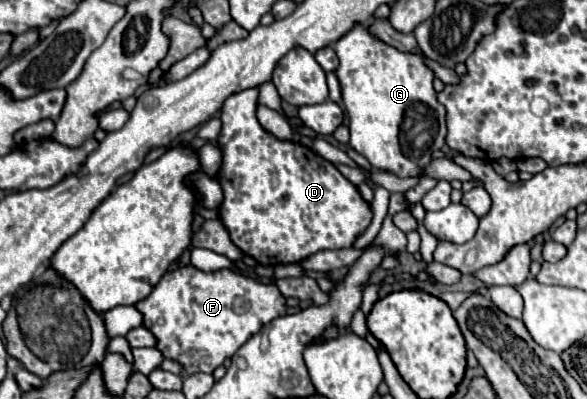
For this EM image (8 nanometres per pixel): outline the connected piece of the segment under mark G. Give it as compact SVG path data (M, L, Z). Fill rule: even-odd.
M355 25L355 29L341 37L333 49L339 57L337 77L343 89L343 103L351 119L349 145L361 153L373 169L387 171L397 177L421 177L431 153L443 147L447 133L445 107L437 101L437 93L433 89L433 71L423 63L421 55L401 53L395 47L377 41L363 25Z

